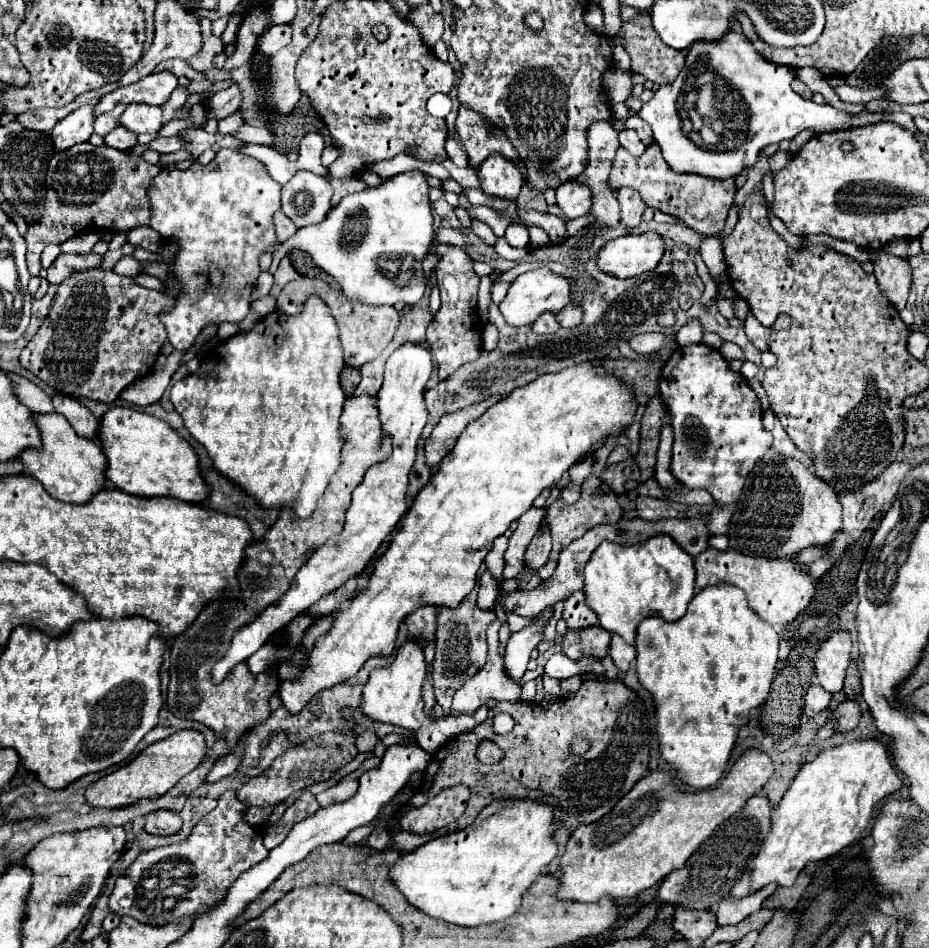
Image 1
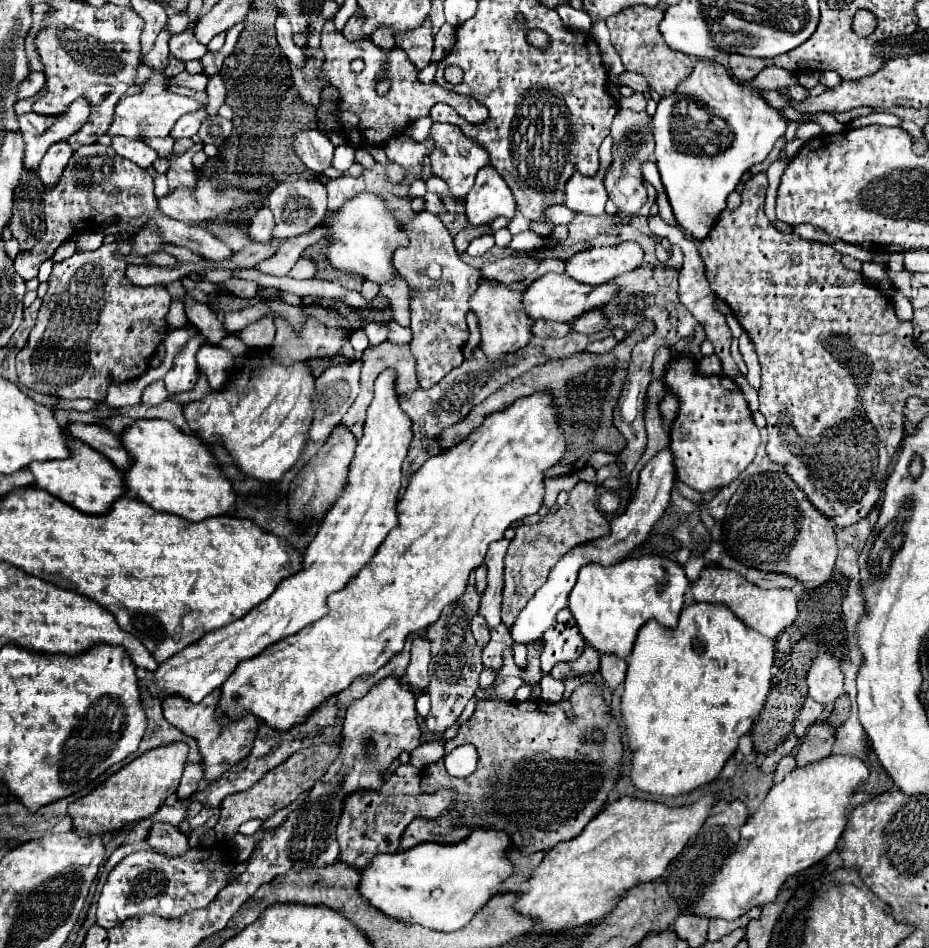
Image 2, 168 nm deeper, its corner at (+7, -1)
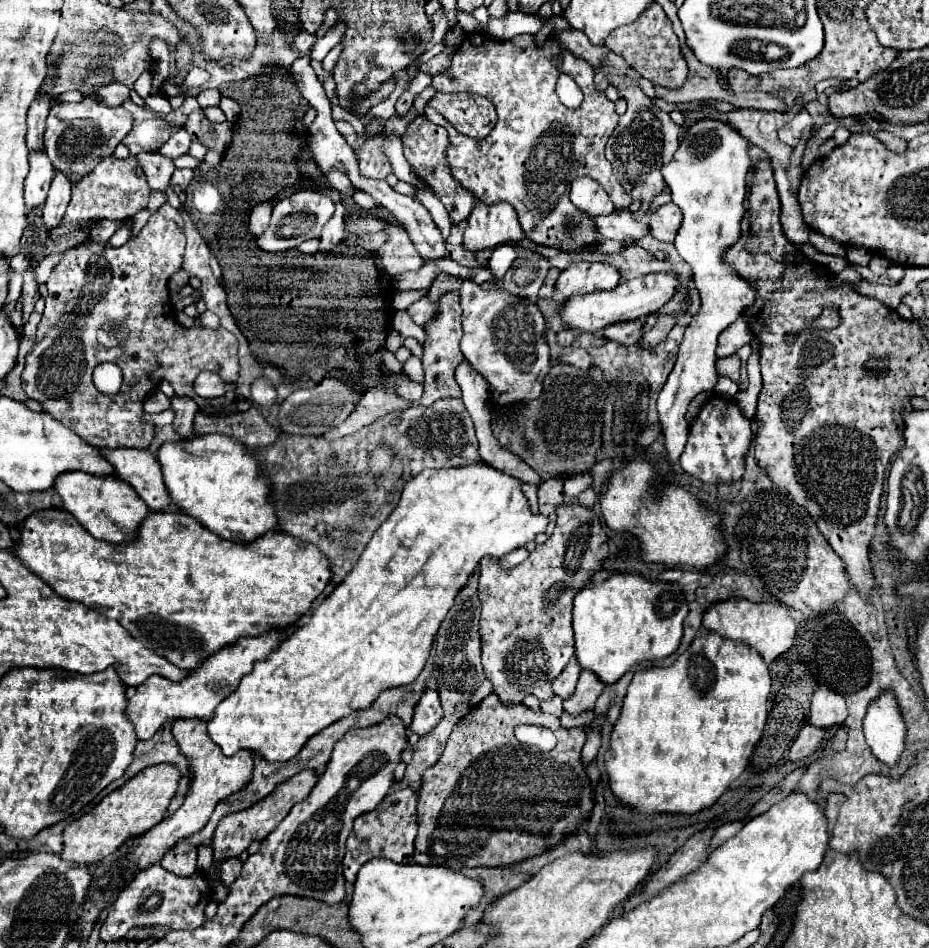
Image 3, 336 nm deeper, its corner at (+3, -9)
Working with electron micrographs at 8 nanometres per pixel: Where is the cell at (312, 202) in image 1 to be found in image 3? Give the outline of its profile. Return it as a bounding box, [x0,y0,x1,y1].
[258,191,334,251]

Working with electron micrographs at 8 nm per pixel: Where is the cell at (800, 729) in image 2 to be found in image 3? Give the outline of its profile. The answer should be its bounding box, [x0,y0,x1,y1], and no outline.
[788,723,824,761]

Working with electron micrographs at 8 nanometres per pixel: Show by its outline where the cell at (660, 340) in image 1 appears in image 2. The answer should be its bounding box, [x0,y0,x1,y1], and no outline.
[584,335,618,353]

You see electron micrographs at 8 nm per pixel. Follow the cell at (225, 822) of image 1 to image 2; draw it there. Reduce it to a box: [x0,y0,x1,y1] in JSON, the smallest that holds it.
[96,847,234,929]

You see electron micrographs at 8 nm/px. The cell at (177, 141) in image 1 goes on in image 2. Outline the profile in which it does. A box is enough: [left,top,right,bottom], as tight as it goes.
[112,137,158,169]

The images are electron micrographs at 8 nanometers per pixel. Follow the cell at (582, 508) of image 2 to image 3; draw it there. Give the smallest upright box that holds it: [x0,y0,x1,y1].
[480,505,610,703]

